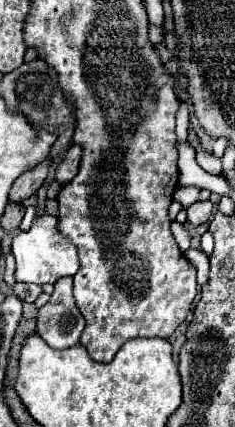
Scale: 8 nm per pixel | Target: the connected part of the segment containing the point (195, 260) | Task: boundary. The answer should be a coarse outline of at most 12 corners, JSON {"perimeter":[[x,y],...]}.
{"perimeter":[[188,250],[188,262],[198,270],[198,286],[208,280],[208,256],[202,250]]}

